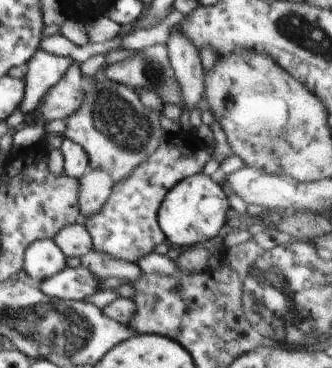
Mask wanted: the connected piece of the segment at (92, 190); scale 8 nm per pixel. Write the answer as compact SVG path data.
M102 168L88 170L79 180L79 211L85 217L94 216L103 209L115 182Z

